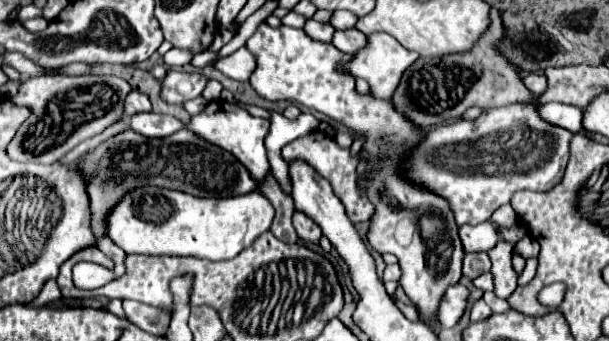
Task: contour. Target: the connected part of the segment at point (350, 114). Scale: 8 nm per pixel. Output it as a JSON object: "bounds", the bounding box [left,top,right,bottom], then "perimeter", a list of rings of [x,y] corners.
{"bounds":[246,22,464,324],"perimeter":[[[262,22],[248,38],[246,48],[258,62],[250,76],[250,84],[260,96],[314,108],[346,124],[352,132],[366,136],[364,150],[370,152],[370,160],[376,164],[374,180],[366,186],[370,200],[376,206],[376,214],[370,220],[368,242],[374,250],[390,252],[400,260],[400,286],[416,304],[420,322],[430,324],[432,320],[438,320],[438,306],[446,288],[456,284],[462,276],[464,248],[448,202],[416,184],[410,184],[398,174],[396,164],[414,144],[420,142],[420,130],[410,120],[402,118],[390,100],[360,96],[354,88],[354,78],[338,72],[338,64],[350,60],[350,56],[342,54],[332,44],[312,40],[302,28],[272,28]]]}

